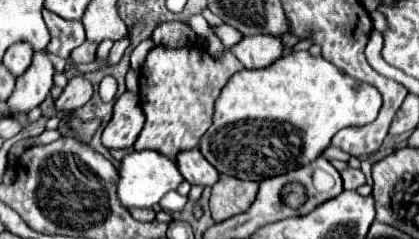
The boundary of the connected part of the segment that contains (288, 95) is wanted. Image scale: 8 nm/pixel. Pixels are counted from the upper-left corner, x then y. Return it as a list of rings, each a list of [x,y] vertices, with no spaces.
[[[310,52],[286,54],[262,70],[242,70],[224,86],[216,102],[214,124],[200,140],[200,152],[220,174],[252,182],[262,182],[306,166],[314,162],[314,158],[322,156],[338,130],[348,126],[364,126],[376,120],[382,106],[382,96],[374,86],[362,84],[360,88],[360,84],[362,82],[334,68],[322,56],[312,56]]]

